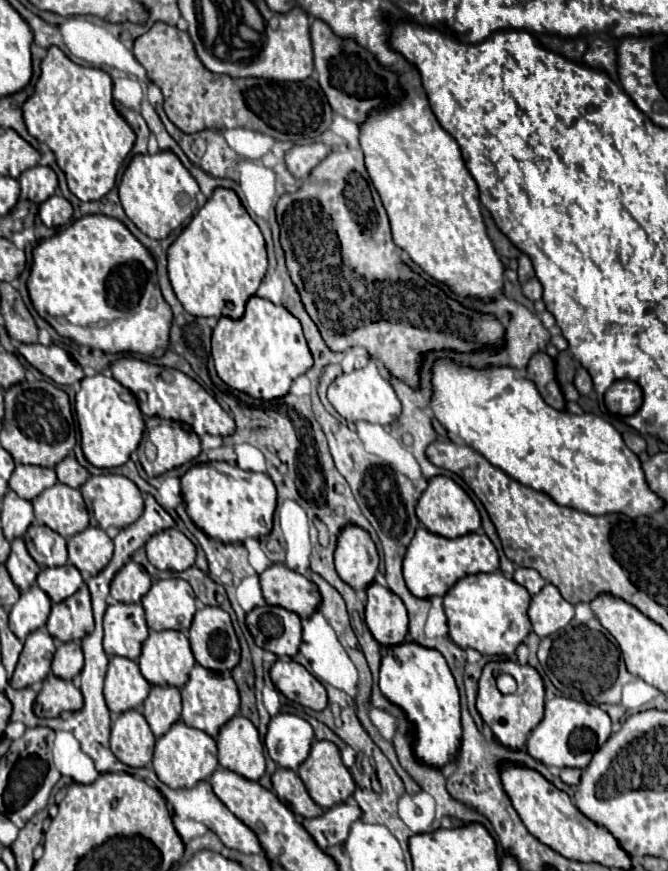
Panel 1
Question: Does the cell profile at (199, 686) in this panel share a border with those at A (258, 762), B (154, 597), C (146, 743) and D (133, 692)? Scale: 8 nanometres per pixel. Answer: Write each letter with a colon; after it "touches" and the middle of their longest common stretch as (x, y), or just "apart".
A: touches (225, 723)
B: apart
C: apart
D: apart

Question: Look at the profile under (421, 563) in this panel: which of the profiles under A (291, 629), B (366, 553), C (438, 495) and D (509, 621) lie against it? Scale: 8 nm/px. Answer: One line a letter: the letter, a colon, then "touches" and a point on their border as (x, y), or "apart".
A: apart
B: apart
C: touches (443, 535)
D: touches (468, 575)

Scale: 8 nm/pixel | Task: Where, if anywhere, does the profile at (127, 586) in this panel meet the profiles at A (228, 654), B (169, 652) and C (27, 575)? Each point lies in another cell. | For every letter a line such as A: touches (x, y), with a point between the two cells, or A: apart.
A: apart
B: apart
C: apart

